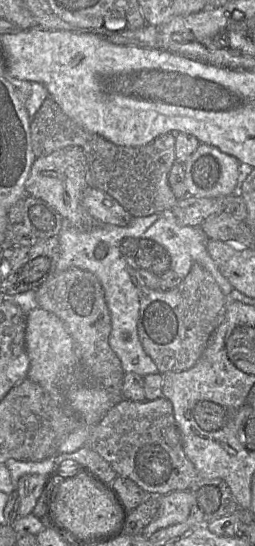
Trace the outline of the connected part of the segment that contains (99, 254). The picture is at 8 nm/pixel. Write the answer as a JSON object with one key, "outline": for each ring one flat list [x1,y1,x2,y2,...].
{"outline":[[155,213,146,217,133,217,130,223,124,227,116,225,102,225,88,232,79,231,63,220,62,230,58,235,60,256,55,272,61,272,71,267,76,267,93,273,99,279,103,287,105,300,111,315,111,332,109,335,109,345,119,358,123,371,125,373,133,372,139,374,142,377,145,377,148,374,159,373,159,370,152,359,145,353,138,336,138,319,140,309,138,295,139,284,135,279,136,270,132,269,126,263,125,258,119,250,119,246,122,240,125,238,140,239,145,231,152,224,154,224,162,216,162,214,170,213]]}

